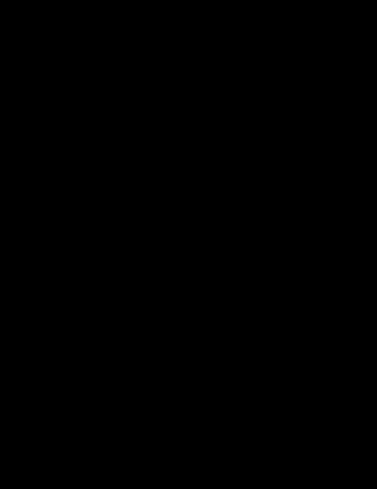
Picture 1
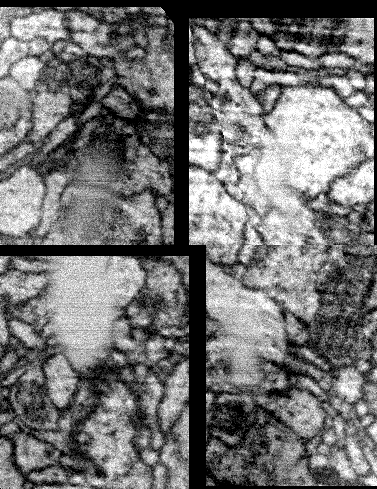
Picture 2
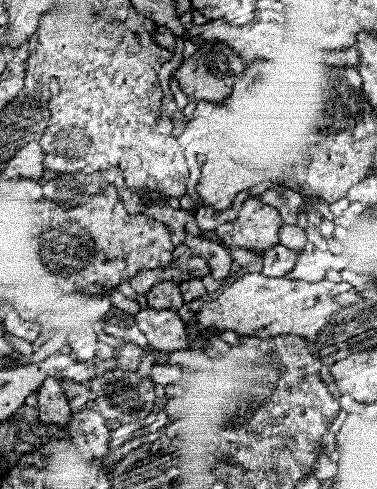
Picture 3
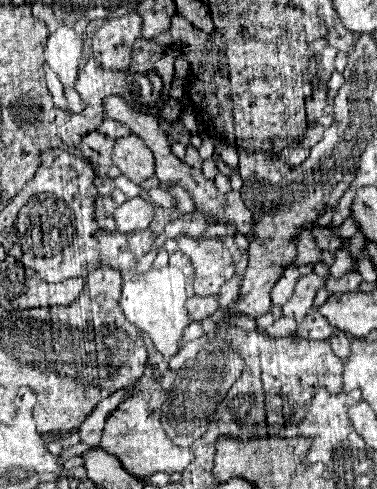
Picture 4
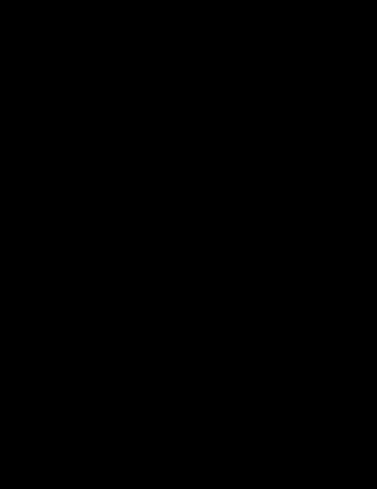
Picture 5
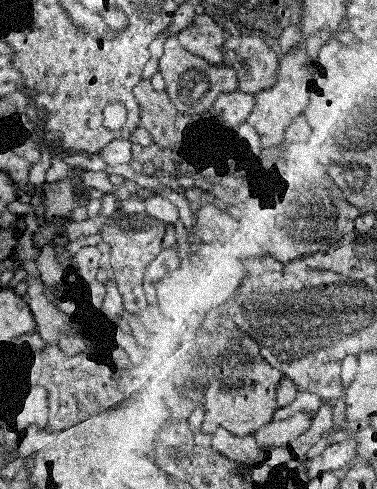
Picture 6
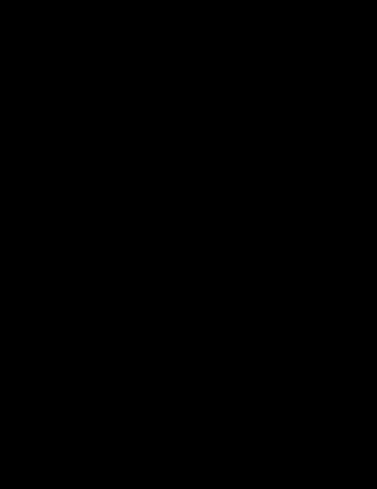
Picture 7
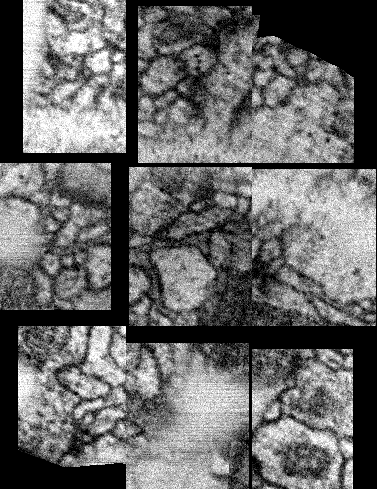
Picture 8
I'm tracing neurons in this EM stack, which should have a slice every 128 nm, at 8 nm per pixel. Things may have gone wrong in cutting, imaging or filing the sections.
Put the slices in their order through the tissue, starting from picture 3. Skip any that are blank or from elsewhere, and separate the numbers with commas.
3, 4, 6, 2, 8

